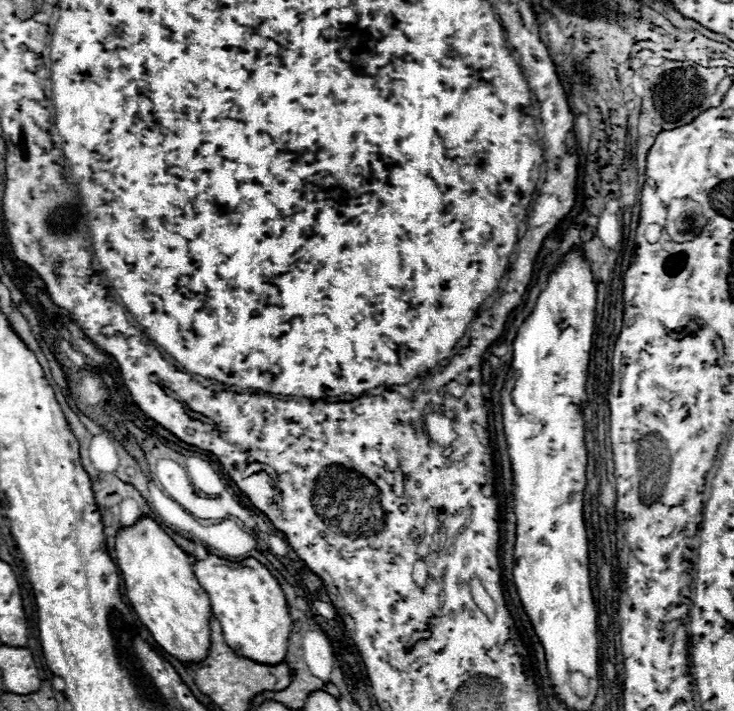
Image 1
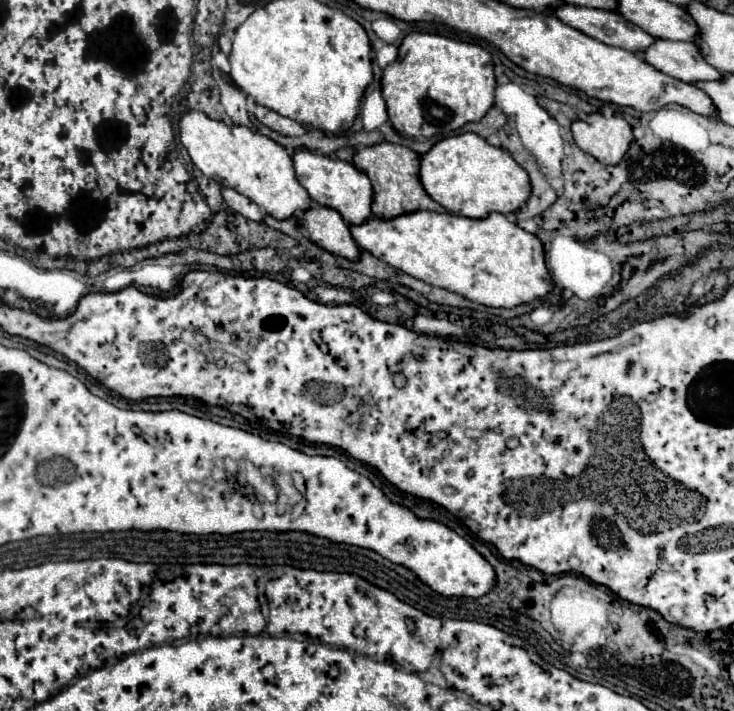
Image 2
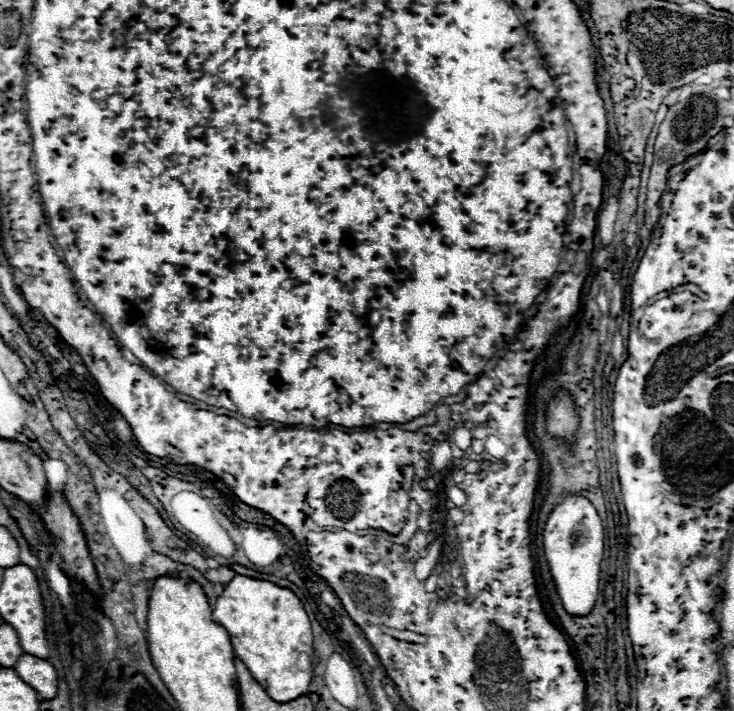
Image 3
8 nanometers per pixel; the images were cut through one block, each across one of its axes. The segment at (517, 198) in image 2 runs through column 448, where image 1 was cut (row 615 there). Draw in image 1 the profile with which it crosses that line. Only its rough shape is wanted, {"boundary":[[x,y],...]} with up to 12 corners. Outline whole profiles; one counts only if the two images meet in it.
{"boundary":[[156,520],[118,532],[126,596],[154,642],[206,660],[212,608]]}

